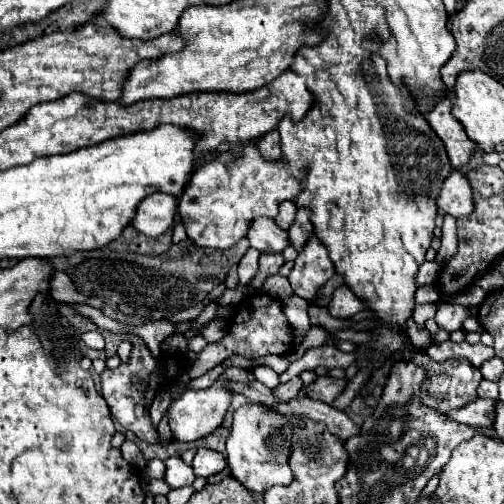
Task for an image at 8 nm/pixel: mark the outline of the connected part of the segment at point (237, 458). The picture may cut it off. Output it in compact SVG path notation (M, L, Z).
M255 404L241 406L233 414L233 426L231 426L231 434L227 438L227 462L229 462L233 478L239 480L251 492L265 492L267 488L271 488L275 484L283 484L283 486L291 484L293 472L287 464L287 460L289 460L289 434L291 434L291 426L289 426L287 416L283 416L279 412L269 414L269 410L265 410L265 406L255 406Z

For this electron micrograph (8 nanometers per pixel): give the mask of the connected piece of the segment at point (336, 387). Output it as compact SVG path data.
M321 376L317 378L313 384L309 386L303 386L303 392L313 398L313 400L321 400L325 404L331 404L339 394L341 390L345 388L345 380L343 378L329 378L329 376Z

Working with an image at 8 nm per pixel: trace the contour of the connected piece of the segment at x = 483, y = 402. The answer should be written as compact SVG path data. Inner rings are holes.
M477 398L469 406L463 406L461 410L453 410L447 416L451 420L467 424L467 426L489 426L491 428L495 422L495 404L497 404L497 400ZM487 418L489 418L489 422L487 422Z

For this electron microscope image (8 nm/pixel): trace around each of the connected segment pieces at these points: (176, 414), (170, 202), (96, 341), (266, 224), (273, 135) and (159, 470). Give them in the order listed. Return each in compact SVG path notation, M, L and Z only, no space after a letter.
M221 374L209 388L187 390L177 402L173 402L173 406L169 410L169 426L171 426L171 432L173 432L175 440L193 442L193 440L199 440L199 438L211 434L215 428L221 426L221 422L225 418L225 412L231 404L231 398L233 398L233 394L227 390L225 382L227 382L227 376Z
M157 192L139 204L131 224L147 236L161 236L173 226L175 210L177 210L177 200L169 194Z
M95 330L95 332L85 332L85 334L81 334L81 340L89 346L89 348L95 350L103 350L105 347L105 340L99 332L99 330Z
M257 218L253 220L249 234L247 234L249 244L259 250L259 252L267 252L267 254L275 254L275 252L283 252L289 244L289 236L285 230L281 230L275 220L271 218Z
M277 130L265 134L265 136L261 138L261 142L259 142L257 148L259 148L259 154L261 154L265 160L269 160L269 162L277 162L277 160L283 158L283 156L281 156L279 132L277 132Z
M149 460L145 466L145 476L163 478L165 476L165 462L163 460Z

